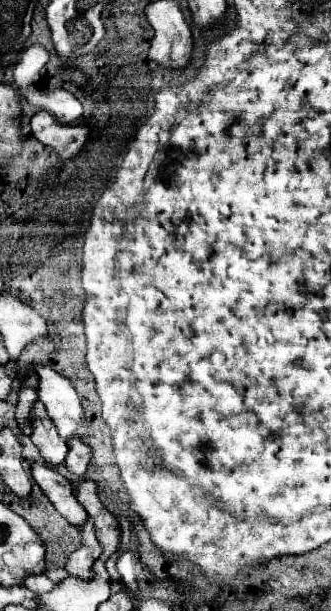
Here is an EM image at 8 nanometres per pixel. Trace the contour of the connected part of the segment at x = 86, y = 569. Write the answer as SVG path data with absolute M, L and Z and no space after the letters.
M90 519L80 527L80 531L82 531L82 547L70 555L64 569L74 577L92 579L92 565L100 557L102 547L94 535L94 523Z

